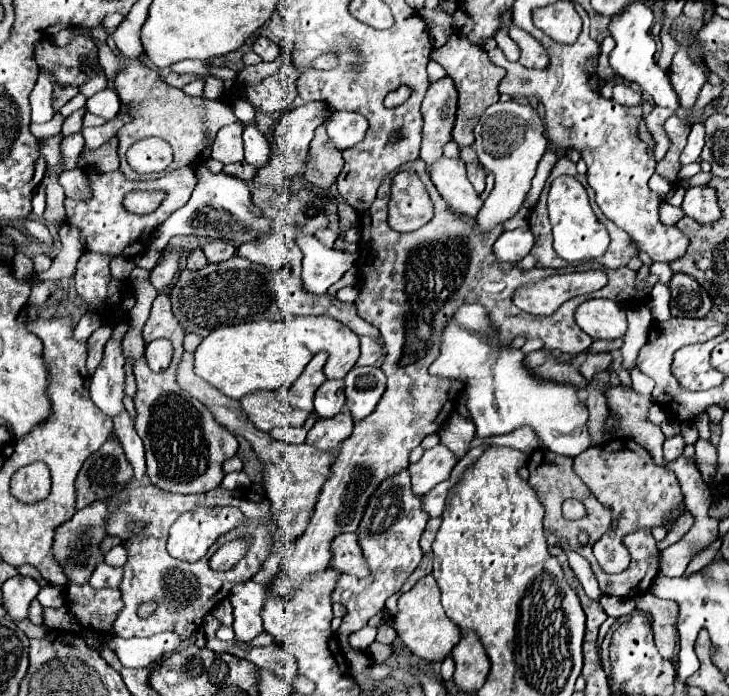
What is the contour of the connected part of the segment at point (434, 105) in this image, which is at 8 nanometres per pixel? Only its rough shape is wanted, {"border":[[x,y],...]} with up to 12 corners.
{"border":[[450,76],[422,102],[420,160],[430,166],[452,140],[458,90]]}

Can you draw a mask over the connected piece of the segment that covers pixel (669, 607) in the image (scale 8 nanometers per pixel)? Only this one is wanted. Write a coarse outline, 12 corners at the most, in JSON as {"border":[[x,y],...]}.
{"border":[[650,592],[636,608],[652,616],[662,658],[672,660],[678,646],[678,604]]}

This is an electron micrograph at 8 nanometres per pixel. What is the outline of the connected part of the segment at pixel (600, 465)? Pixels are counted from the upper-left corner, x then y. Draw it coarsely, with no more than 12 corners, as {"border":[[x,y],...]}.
{"border":[[630,438],[574,458],[592,494],[614,510],[592,552],[624,572],[624,536],[668,524],[684,508],[676,474]]}

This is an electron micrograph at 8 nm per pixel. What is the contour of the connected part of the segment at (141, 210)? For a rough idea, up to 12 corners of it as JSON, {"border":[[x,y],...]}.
{"border":[[132,192],[124,206],[136,214],[158,208],[162,192]]}

